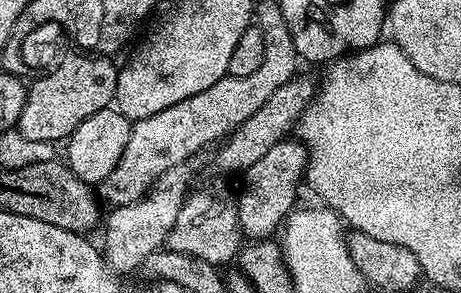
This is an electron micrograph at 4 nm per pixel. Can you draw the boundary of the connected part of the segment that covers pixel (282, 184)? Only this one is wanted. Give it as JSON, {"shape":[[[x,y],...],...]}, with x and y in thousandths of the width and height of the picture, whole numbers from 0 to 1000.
{"shape":[[[627,468],[603,481],[573,532],[551,549],[538,584],[527,587],[529,655],[512,679],[516,754],[523,792],[540,819],[562,823],[590,805],[610,785],[627,724],[644,703],[642,648],[662,608],[668,580],[668,515],[649,471]]]}

